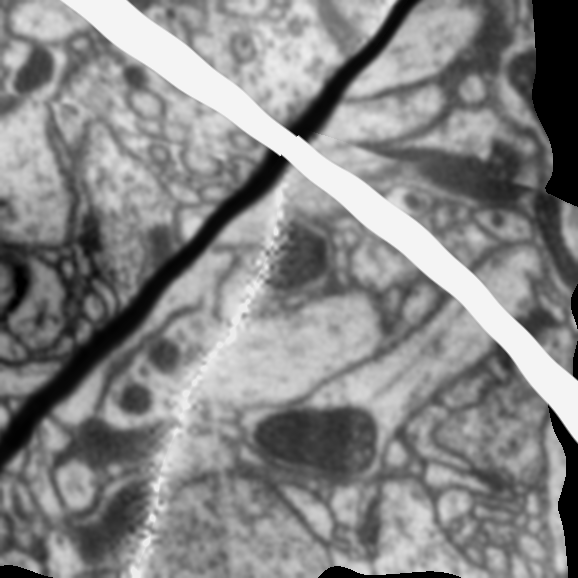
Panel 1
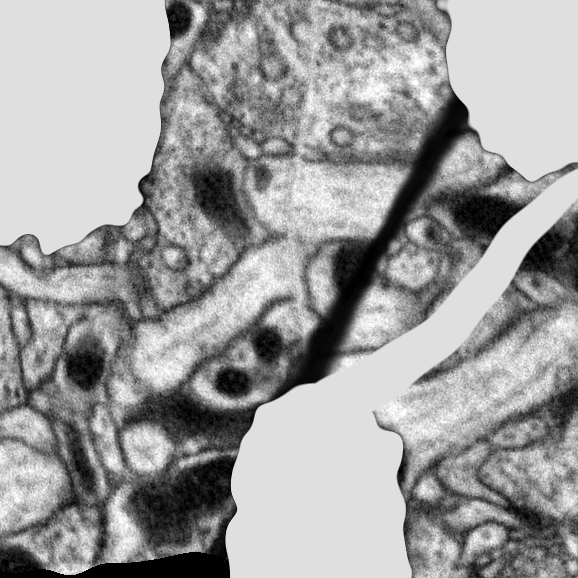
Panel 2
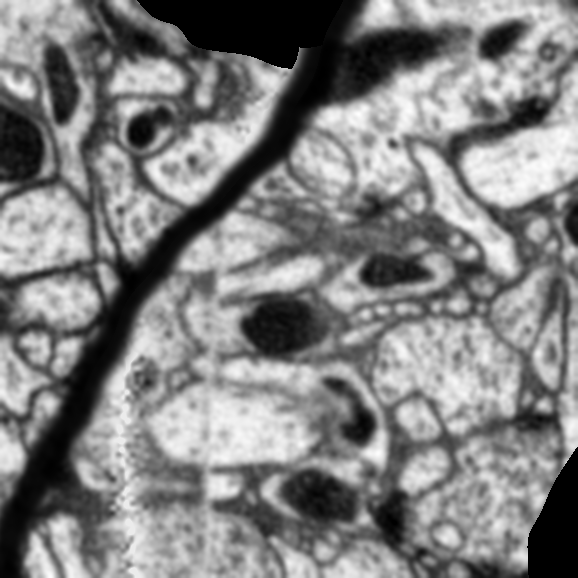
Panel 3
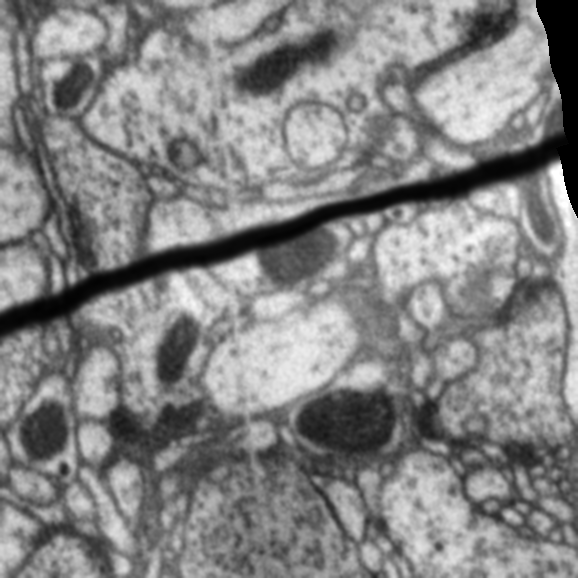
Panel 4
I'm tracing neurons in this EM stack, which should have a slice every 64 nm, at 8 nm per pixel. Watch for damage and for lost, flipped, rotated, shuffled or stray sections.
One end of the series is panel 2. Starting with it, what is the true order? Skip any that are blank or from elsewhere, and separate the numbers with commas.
2, 1, 4, 3

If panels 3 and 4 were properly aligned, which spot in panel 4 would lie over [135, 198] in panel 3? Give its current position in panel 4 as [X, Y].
[70, 155]

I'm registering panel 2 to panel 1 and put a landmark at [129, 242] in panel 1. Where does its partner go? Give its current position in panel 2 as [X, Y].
[181, 180]

